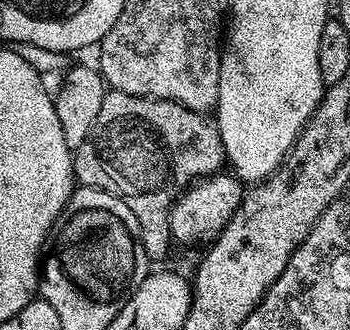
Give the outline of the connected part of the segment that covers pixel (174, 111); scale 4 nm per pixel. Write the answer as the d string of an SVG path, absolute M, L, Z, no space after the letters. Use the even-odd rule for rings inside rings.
M109 90L103 98L103 110L99 110L99 118L91 126L91 134L73 152L73 175L82 188L99 185L102 172L109 172L121 190L125 190L125 184L135 184L131 192L141 194L142 199L132 203L131 214L137 216L141 227L143 250L150 261L157 262L168 254L171 245L169 212L173 204L167 200L153 204L153 198L161 192L165 198L165 188L171 184L182 193L194 182L220 173L225 163L221 136L208 115L192 112L174 100L152 100Z

